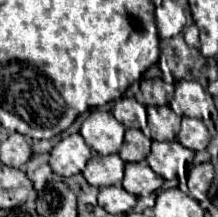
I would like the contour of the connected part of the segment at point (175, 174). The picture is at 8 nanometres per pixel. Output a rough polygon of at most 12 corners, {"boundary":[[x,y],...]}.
{"boundary":[[153,141],[149,167],[161,175],[161,190],[187,193],[194,152],[178,141]]}

